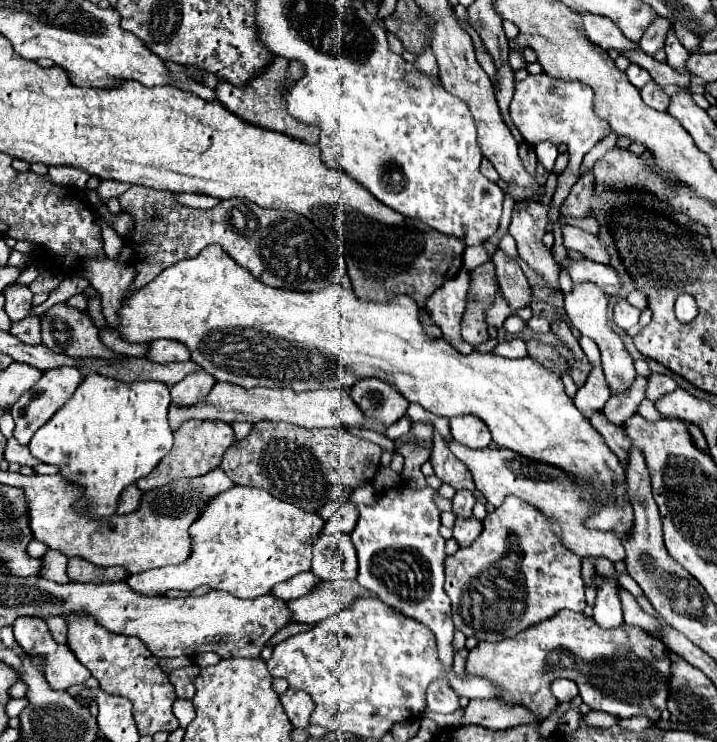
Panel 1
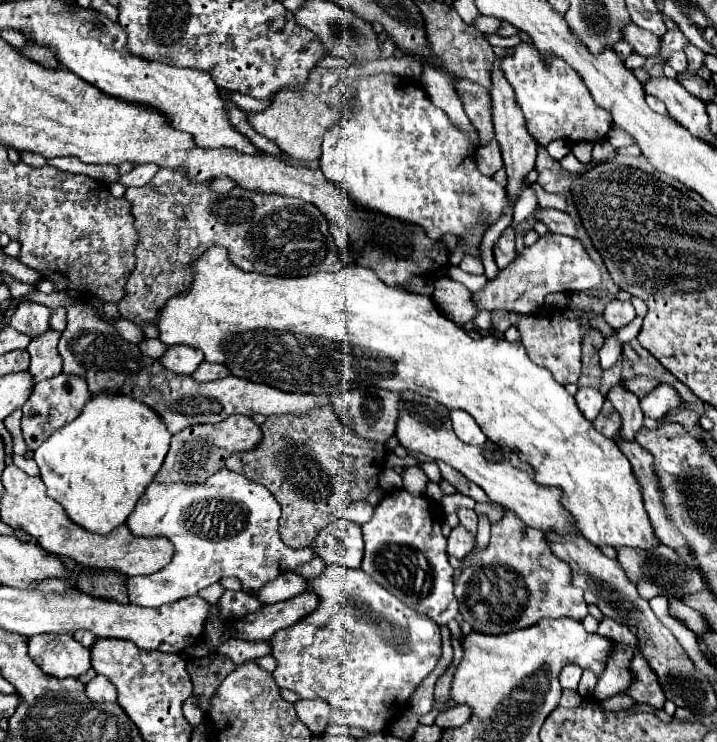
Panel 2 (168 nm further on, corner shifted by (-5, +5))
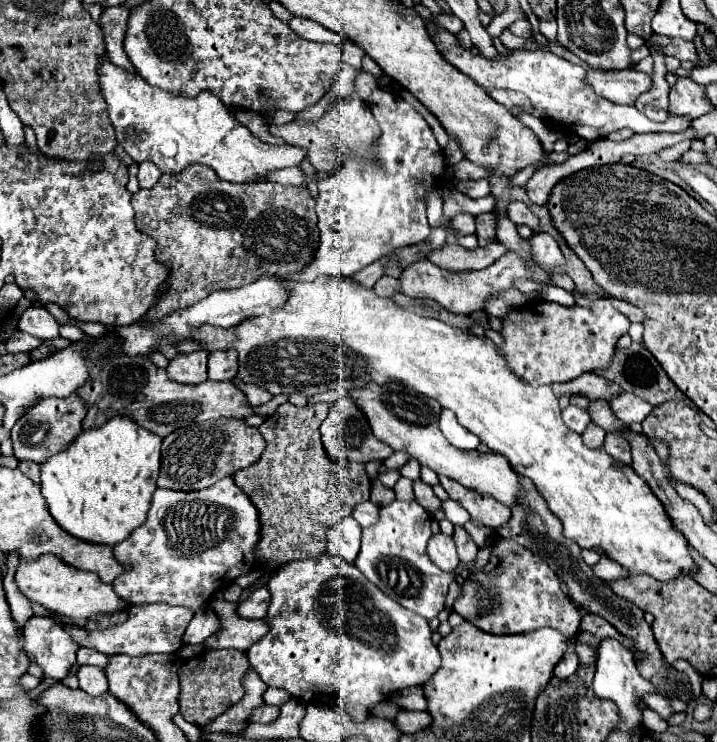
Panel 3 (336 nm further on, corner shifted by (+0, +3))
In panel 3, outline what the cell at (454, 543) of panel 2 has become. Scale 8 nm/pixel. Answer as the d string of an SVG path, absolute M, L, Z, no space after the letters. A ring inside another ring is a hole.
M436 534L430 538L428 556L444 572L452 572L460 564L456 544L454 544L452 536L446 536L446 534Z

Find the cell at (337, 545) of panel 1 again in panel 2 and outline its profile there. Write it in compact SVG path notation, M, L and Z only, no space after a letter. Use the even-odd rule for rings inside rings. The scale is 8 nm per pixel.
M341 518L319 532L315 540L317 554L323 556L325 564L345 564L359 568L363 560L363 536L361 526L349 518Z

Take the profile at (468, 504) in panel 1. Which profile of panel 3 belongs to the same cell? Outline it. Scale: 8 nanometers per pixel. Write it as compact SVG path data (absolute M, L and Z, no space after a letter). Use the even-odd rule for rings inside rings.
M454 526L454 542L456 542L456 550L458 550L458 558L462 564L466 564L470 570L474 570L472 562L476 558L476 552L478 552L478 546L474 544L472 536L468 536L466 528L464 526Z

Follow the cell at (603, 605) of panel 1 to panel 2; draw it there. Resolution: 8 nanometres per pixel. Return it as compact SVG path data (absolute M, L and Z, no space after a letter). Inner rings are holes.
M603 618L603 622L597 628L597 634L613 642L613 650L607 658L607 666L603 674L599 676L595 692L593 692L597 700L607 700L617 694L623 694L633 684L631 660L639 642L635 634L631 634L625 626L617 624L611 618Z

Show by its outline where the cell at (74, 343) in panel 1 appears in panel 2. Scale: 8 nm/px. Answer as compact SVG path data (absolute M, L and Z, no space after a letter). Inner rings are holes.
M73 304L67 308L67 330L59 340L59 354L63 358L63 374L83 376L89 384L91 394L99 392L117 392L131 396L151 410L155 410L161 420L167 424L171 434L191 426L191 424L213 424L229 418L231 414L305 414L315 406L329 404L329 396L317 394L283 394L281 390L273 390L271 386L253 384L245 378L227 376L223 380L213 382L195 382L191 376L171 374L165 370L159 360L143 356L139 346L129 344L121 338L121 334L101 318L87 304Z

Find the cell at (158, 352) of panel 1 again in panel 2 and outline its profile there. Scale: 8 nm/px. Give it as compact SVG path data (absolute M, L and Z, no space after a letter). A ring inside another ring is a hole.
M171 346L159 362L175 374L191 376L203 362L203 352L191 346Z

